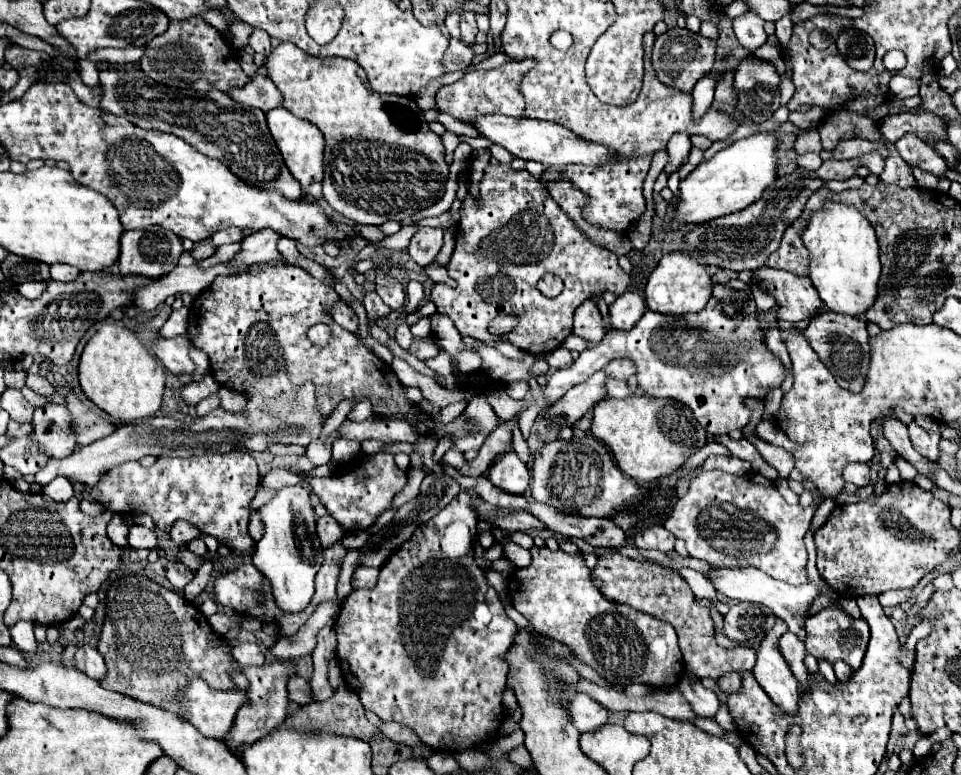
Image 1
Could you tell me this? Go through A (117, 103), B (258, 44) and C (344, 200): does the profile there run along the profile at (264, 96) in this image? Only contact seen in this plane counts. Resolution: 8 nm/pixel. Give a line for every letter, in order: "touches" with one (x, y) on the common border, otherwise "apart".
A: touches (244, 105)
B: apart
C: touches (277, 89)

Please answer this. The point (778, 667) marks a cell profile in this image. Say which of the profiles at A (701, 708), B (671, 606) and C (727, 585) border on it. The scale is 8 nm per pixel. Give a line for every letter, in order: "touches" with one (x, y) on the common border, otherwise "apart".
A: apart
B: touches (756, 659)
C: touches (784, 622)

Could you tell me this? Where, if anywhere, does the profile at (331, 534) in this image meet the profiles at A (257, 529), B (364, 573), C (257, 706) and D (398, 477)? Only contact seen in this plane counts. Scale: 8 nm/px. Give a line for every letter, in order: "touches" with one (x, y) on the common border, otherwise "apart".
A: apart
B: apart
C: apart
D: touches (337, 522)

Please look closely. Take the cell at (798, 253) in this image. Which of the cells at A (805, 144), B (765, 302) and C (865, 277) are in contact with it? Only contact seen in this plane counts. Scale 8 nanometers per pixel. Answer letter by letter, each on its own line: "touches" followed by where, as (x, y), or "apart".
A: apart
B: apart
C: touches (805, 246)

